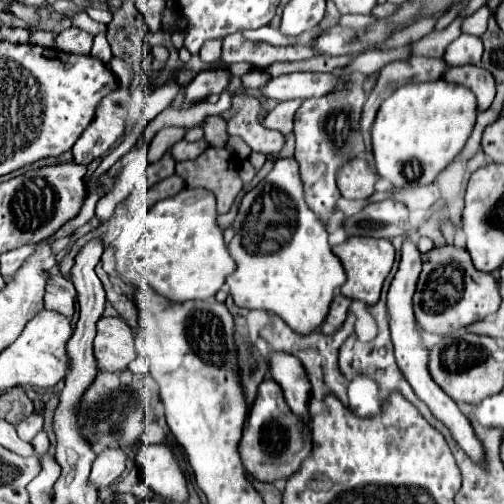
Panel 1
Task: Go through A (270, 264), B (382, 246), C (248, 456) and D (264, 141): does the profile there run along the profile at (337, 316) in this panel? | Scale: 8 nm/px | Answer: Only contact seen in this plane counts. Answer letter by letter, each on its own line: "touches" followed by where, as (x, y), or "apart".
A: touches (328, 310)
B: touches (345, 296)
C: apart
D: apart

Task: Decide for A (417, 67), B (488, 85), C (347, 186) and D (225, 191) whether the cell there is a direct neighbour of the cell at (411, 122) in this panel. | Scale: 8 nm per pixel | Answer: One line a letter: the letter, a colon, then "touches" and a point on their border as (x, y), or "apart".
A: touches (387, 98)
B: touches (460, 85)
C: touches (375, 171)
D: apart

